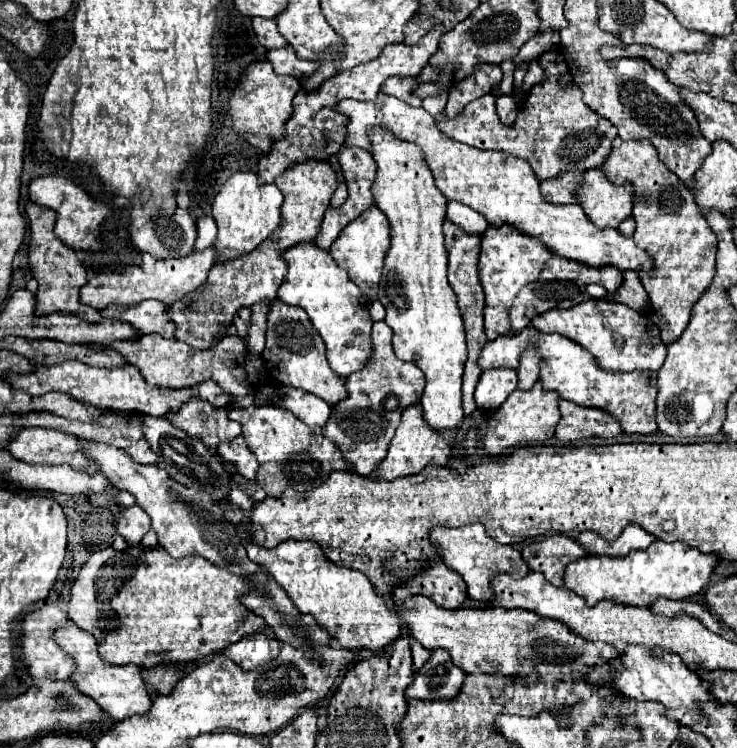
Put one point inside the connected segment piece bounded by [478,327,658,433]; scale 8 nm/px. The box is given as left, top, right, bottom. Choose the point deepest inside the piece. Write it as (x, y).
(566, 368)

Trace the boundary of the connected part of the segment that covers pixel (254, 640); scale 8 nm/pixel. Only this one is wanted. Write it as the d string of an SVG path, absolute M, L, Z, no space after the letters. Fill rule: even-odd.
M254 633L254 635L246 635L236 643L230 643L222 653L224 657L238 663L238 667L242 667L244 671L252 671L278 657L280 641L274 639L272 635Z

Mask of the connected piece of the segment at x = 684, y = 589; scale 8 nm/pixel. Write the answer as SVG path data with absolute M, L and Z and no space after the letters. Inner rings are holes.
M656 539L648 549L630 551L626 557L608 559L590 555L572 561L564 569L564 587L582 595L588 605L612 601L650 607L650 603L656 603L660 597L684 599L700 593L708 585L716 559L718 559L716 555L704 555L682 541L666 543Z

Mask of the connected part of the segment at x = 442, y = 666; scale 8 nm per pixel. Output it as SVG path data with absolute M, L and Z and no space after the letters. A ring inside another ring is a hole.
M436 651L416 673L414 681L406 689L408 699L452 699L458 695L466 673L456 667L448 651Z

